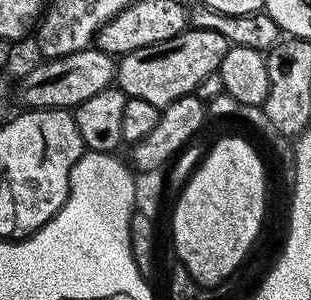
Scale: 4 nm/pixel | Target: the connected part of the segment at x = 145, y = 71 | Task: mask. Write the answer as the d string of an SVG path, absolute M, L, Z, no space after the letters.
M188 27L183 34L175 34L175 38L167 38L167 42L155 42L155 46L143 46L143 50L131 50L126 56L116 61L116 87L125 93L126 97L143 98L143 102L151 102L151 106L163 109L179 98L193 94L201 82L212 72L220 69L223 54L231 47L229 40L223 34L215 34L215 30Z

